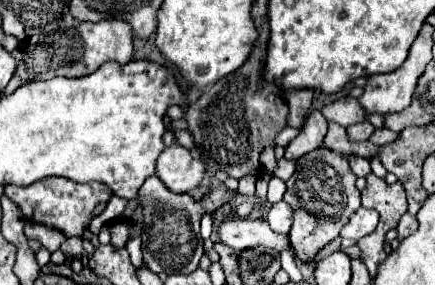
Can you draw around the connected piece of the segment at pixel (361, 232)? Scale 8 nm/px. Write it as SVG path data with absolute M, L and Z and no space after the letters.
M359 208L351 220L347 222L347 226L343 226L343 234L341 238L349 238L349 240L355 240L359 242L363 236L371 234L379 224L379 214L377 210L369 210L369 208Z

